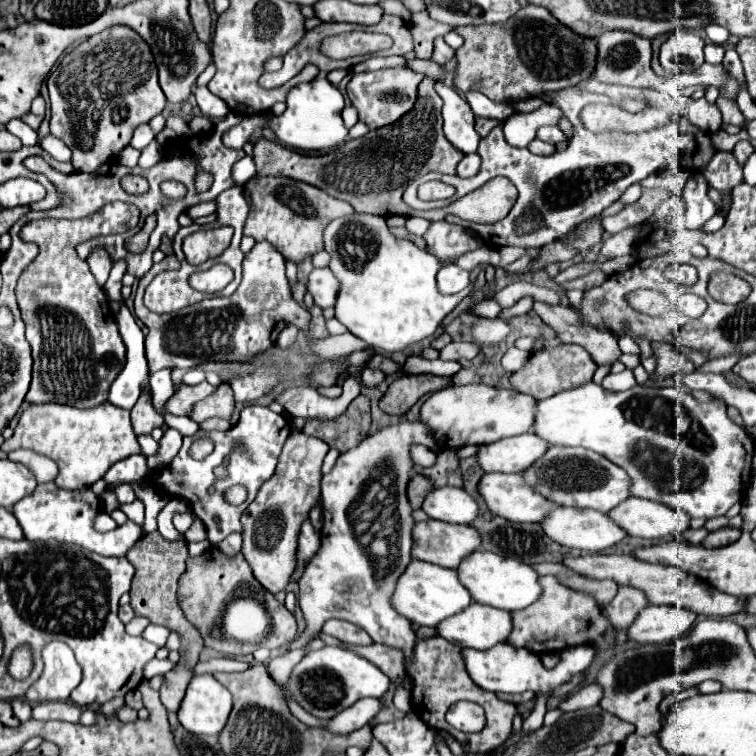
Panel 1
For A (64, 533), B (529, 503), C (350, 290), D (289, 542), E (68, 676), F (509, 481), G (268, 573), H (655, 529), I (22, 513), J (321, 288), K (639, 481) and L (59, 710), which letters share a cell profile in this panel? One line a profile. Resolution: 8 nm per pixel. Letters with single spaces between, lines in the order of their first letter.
A I
B F
C
D G
E
H
J
K
L

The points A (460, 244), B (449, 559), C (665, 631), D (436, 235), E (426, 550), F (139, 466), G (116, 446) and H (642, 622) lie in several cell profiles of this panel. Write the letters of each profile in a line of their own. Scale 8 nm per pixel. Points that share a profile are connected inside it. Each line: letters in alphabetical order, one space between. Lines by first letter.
A D
B E
C H
F
G

